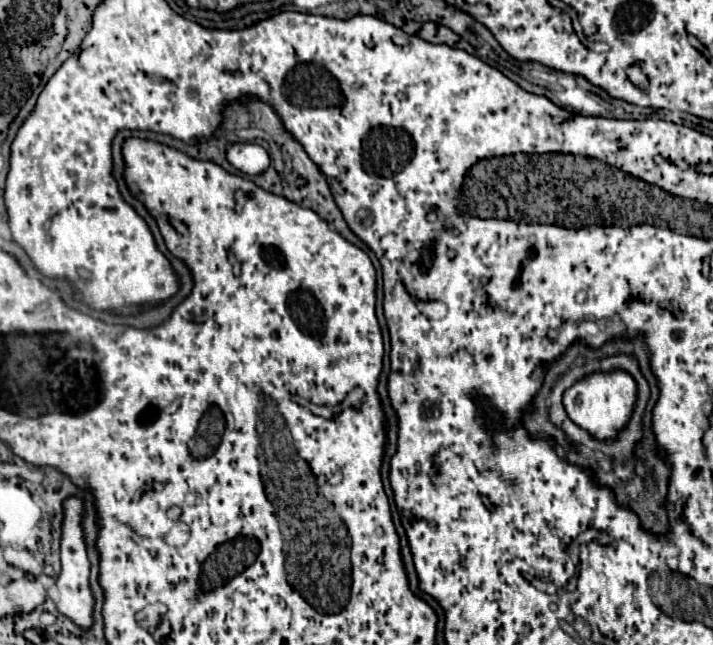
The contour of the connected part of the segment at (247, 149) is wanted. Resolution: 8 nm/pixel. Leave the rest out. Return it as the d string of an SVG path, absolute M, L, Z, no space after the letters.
M235 143L227 150L226 157L235 168L249 174L263 174L271 164L267 150L255 143Z

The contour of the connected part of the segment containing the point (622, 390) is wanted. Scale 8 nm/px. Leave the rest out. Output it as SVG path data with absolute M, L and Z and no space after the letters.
M611 372L611 374L591 374L585 376L581 382L577 382L575 386L571 386L565 396L563 396L563 406L569 414L569 418L585 428L589 434L593 434L595 438L603 440L603 438L615 438L617 432L627 424L631 410L635 406L635 398L637 398L637 386L635 380L625 374L625 372Z

